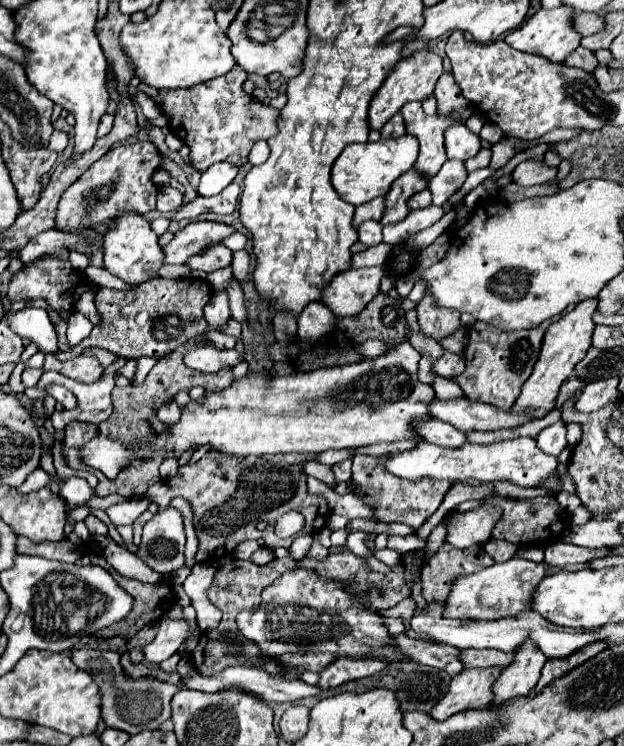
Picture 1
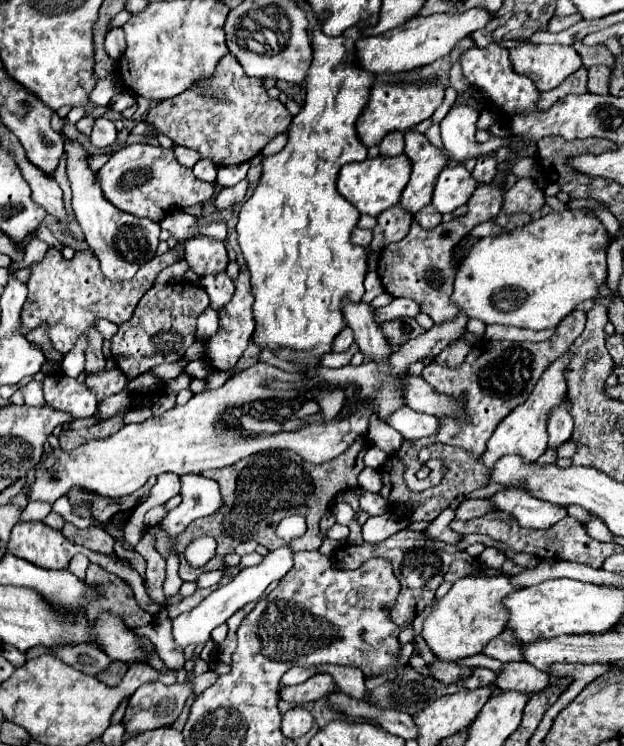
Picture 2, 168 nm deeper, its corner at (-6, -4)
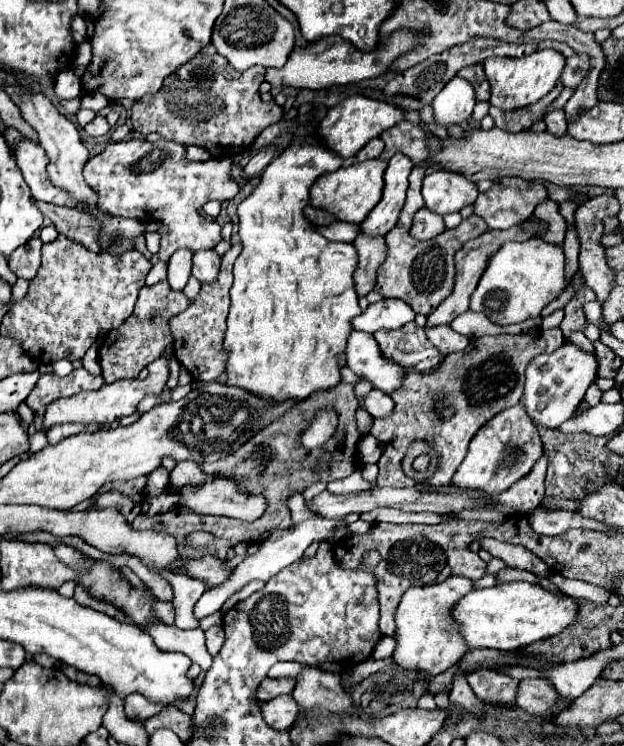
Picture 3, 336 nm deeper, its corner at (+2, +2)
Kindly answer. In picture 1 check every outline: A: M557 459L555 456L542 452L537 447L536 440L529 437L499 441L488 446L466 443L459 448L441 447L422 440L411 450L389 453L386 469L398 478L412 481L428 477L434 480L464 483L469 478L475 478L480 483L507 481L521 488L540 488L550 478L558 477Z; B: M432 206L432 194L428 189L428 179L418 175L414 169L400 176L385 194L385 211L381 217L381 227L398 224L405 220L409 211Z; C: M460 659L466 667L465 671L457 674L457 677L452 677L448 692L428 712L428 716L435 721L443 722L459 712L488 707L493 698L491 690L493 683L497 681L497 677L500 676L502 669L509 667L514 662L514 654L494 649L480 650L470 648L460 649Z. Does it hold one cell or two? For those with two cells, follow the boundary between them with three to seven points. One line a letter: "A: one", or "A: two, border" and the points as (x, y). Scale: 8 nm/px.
A: one
B: two, border (427, 189), (417, 191), (407, 201), (407, 206), (410, 210)
C: two, border (466, 668), (489, 666), (502, 668)

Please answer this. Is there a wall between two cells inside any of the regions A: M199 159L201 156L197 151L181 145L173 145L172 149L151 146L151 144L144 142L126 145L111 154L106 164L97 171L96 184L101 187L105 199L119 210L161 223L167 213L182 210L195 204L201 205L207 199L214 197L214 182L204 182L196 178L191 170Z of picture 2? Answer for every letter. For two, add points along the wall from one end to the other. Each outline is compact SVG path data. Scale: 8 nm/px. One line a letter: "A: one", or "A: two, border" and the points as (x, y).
A: two, border (172, 149), (173, 155), (183, 165), (191, 168)

